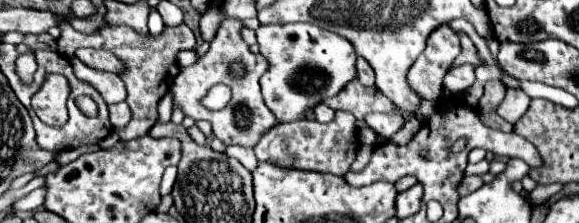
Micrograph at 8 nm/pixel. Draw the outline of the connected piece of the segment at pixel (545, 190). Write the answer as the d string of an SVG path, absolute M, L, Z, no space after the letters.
M537 185L537 187L529 193L529 203L531 203L533 207L543 205L543 203L547 203L547 199L551 199L555 193L559 193L561 187L563 187L563 185Z

